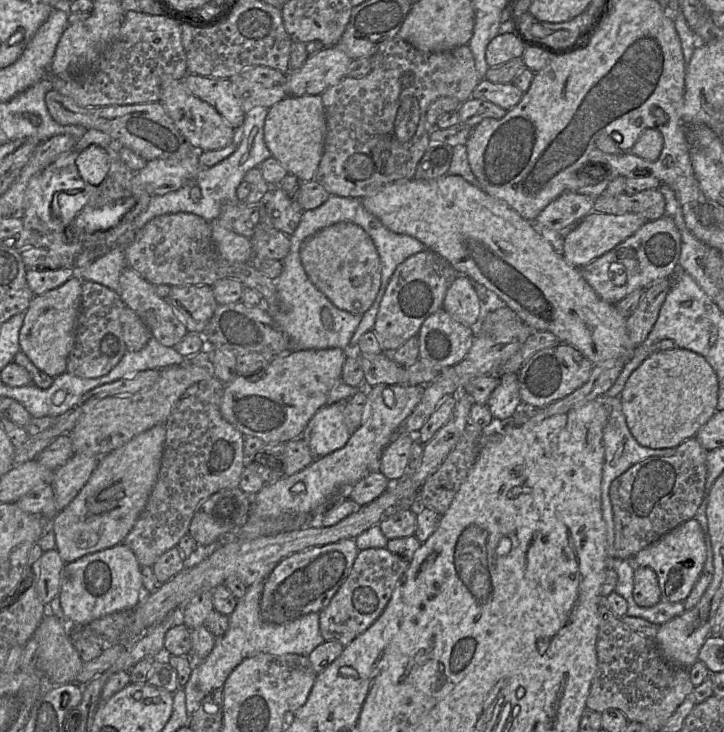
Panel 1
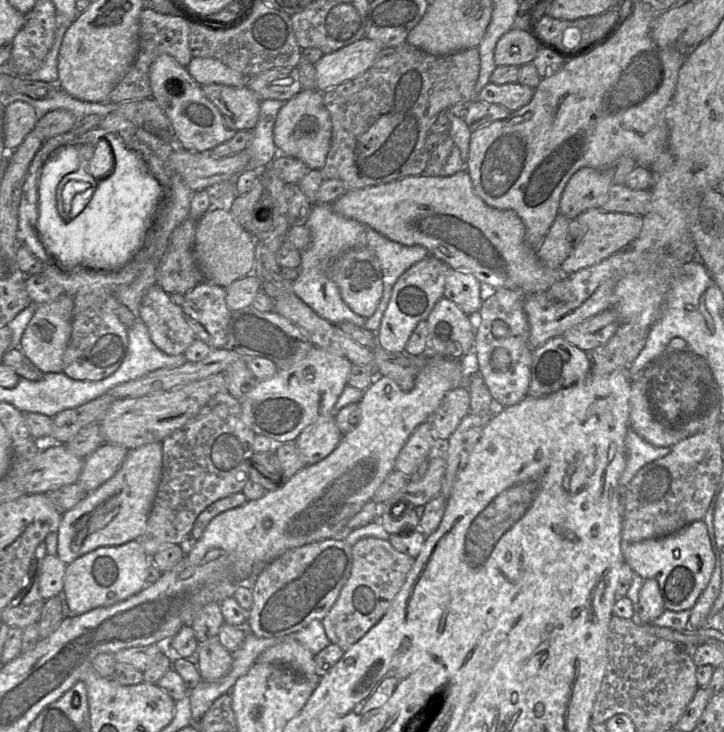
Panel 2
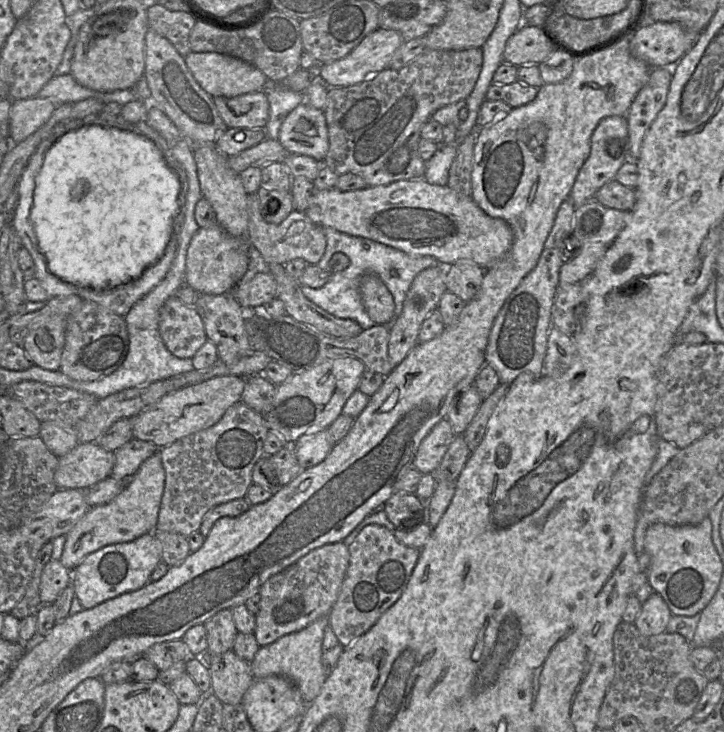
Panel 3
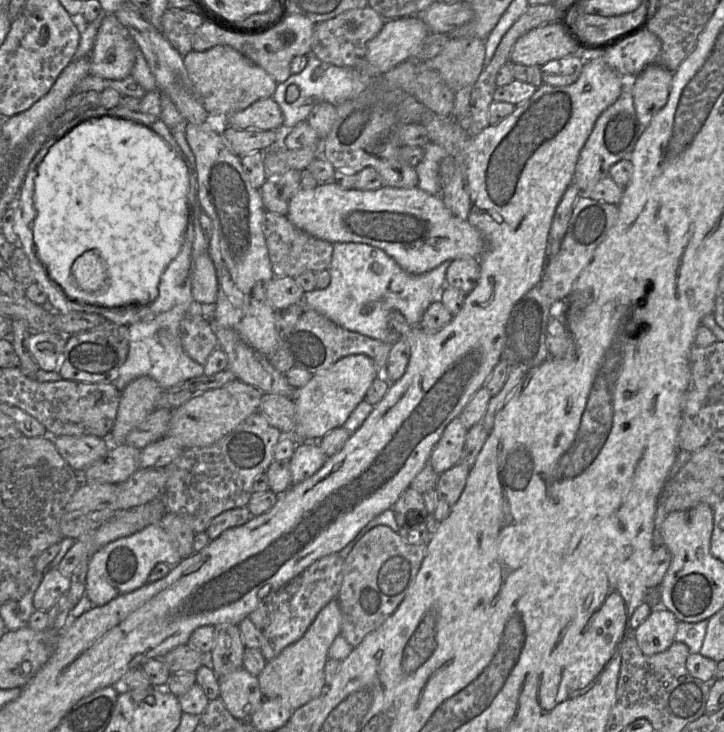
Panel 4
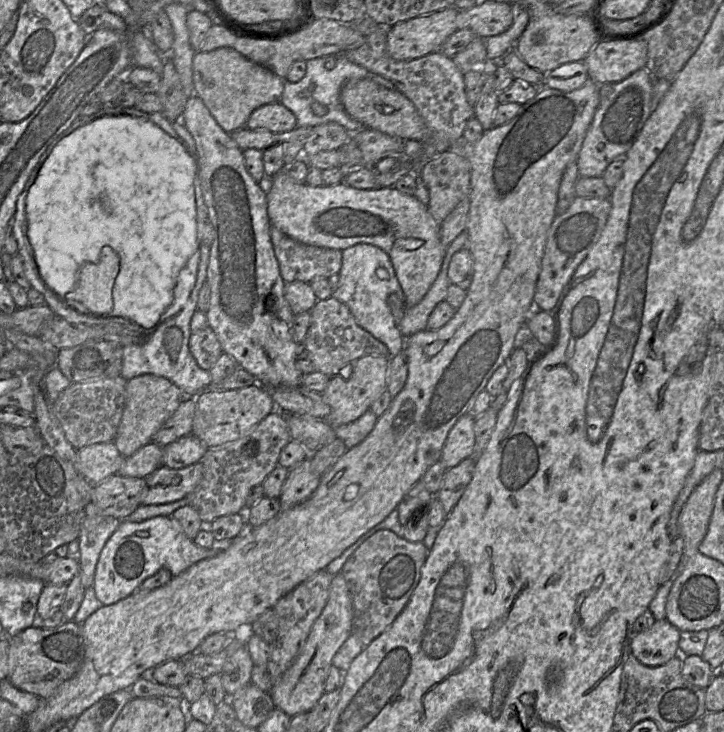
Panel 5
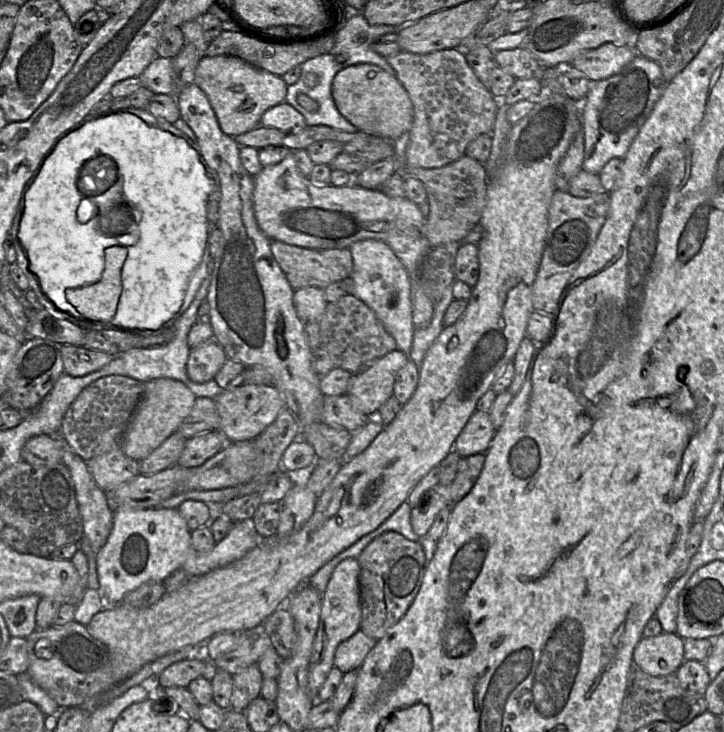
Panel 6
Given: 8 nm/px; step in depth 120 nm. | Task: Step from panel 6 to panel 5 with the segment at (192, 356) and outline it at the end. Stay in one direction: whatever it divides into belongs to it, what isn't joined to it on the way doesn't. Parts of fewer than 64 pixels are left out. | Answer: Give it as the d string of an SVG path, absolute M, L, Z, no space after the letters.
M209 326L203 330L191 332L189 350L198 366L208 372L223 353L216 334Z

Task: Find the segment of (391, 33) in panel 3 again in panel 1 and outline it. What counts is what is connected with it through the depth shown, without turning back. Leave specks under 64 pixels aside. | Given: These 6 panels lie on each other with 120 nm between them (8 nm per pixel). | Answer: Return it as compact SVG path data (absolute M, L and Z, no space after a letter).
M338 46L309 55L300 69L286 73L288 96L322 94L346 77L352 59Z

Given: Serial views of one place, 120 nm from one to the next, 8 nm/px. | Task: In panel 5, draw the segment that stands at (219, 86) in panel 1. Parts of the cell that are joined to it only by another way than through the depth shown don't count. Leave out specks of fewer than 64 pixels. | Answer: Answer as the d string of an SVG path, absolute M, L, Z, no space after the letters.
M279 101L262 105L248 118L245 128L269 130L272 132L290 131L297 127L295 115Z

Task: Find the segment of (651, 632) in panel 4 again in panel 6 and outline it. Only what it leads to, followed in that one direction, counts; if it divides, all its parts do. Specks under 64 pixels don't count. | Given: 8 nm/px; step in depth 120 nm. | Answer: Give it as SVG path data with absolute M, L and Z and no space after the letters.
M662 631L653 637L642 637L633 652L634 664L652 676L666 676L675 673L684 661L684 639L677 633Z

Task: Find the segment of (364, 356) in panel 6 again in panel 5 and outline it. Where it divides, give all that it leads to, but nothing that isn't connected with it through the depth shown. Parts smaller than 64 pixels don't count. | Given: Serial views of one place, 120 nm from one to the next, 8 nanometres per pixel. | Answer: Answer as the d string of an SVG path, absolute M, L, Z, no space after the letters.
M333 297L318 300L310 310L310 317L303 349L308 353L317 372L331 377L339 375L344 366L365 355L389 355L387 346L359 326L349 307Z

